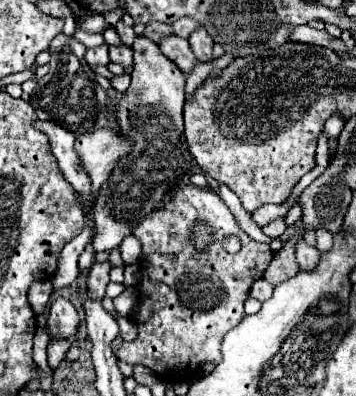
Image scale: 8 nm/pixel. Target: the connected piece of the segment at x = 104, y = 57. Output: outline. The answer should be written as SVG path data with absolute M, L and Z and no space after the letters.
M108 43L100 45L100 47L94 47L94 49L88 49L86 51L86 63L88 65L108 65Z

